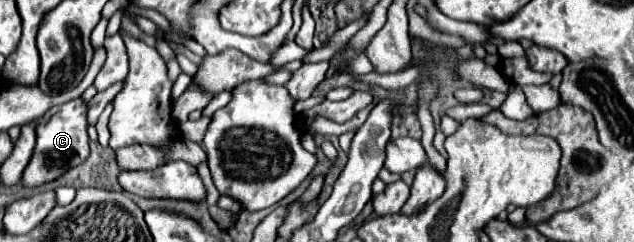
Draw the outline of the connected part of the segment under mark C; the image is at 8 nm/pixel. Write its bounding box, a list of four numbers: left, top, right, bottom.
[21,99,89,187]

